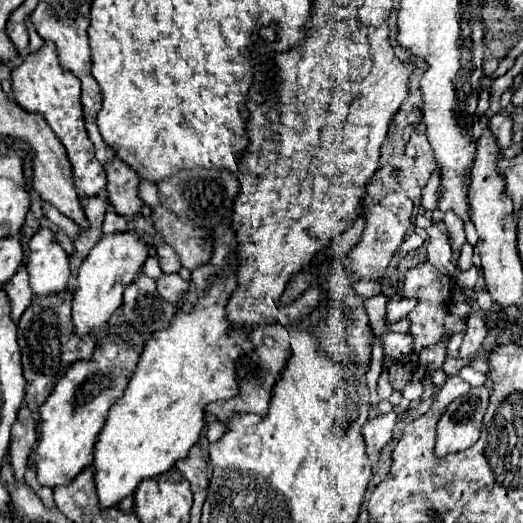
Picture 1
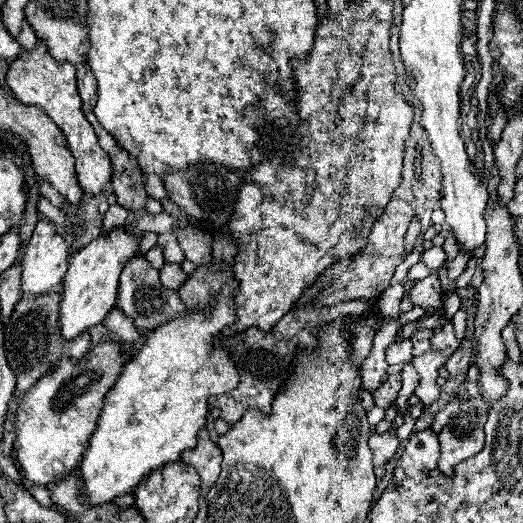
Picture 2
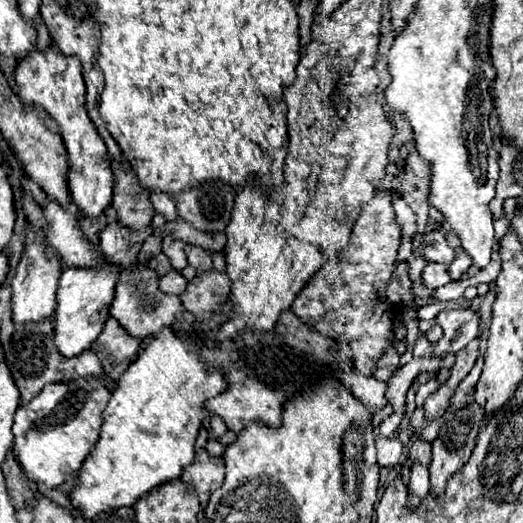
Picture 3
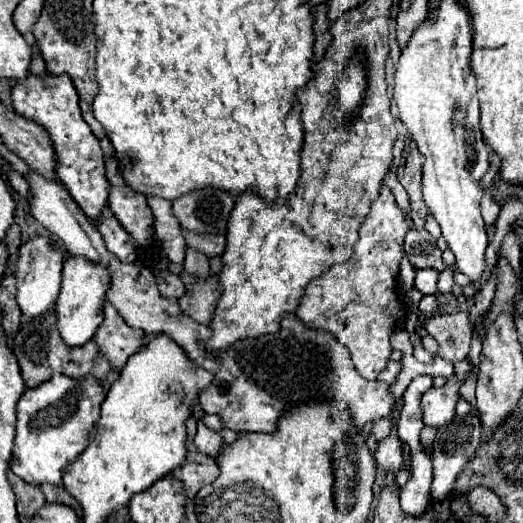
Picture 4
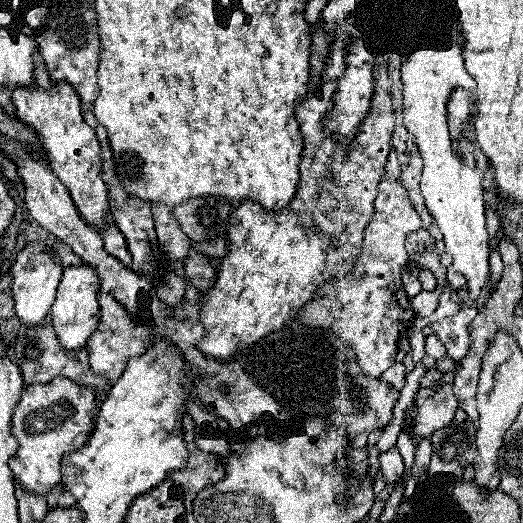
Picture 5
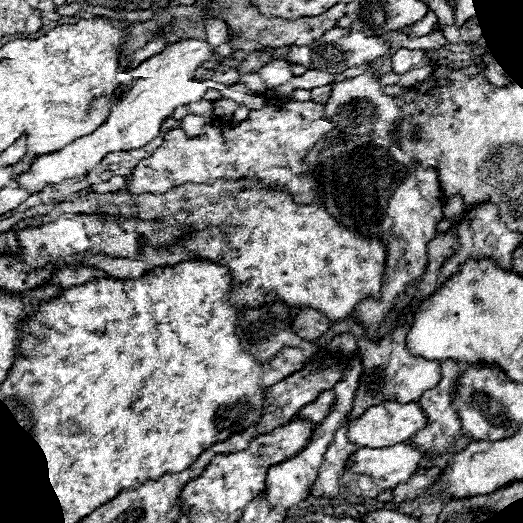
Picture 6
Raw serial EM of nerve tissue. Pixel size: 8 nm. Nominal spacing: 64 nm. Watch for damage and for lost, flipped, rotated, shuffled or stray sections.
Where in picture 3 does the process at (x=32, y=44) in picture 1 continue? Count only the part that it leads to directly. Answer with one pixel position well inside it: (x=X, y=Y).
(x=43, y=34)

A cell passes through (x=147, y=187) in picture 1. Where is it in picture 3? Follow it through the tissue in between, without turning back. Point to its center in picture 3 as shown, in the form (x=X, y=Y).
(x=165, y=205)

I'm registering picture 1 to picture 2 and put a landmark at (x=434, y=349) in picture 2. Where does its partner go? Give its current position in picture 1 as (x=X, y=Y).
(x=438, y=338)

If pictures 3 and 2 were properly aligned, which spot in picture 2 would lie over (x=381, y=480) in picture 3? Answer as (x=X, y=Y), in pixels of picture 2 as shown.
(x=379, y=479)

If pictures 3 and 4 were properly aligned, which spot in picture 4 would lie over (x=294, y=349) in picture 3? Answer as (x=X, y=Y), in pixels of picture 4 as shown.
(x=291, y=347)

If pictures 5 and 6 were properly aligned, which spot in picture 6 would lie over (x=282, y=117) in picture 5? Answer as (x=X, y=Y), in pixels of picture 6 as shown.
(x=131, y=294)

